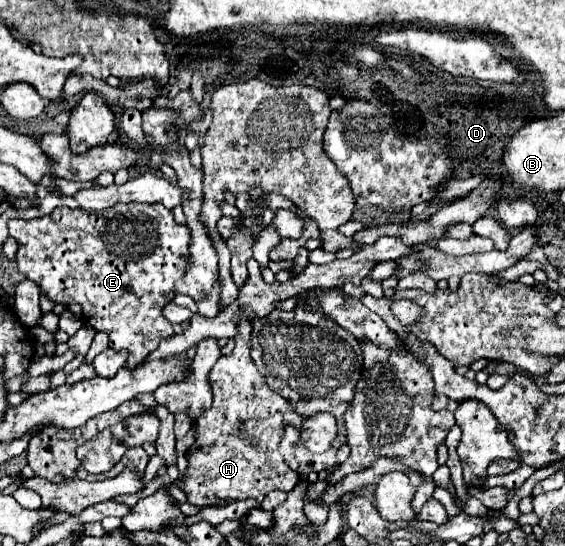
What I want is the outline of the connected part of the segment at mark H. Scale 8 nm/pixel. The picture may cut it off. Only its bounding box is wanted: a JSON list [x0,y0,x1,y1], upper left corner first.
[175,321,299,507]

